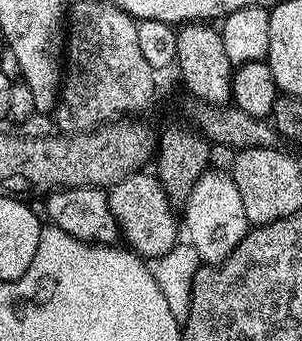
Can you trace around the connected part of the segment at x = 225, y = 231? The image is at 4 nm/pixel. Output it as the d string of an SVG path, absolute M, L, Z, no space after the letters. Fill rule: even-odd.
M207 170L192 186L192 194L184 206L184 232L188 235L188 242L198 252L199 261L208 264L220 264L236 250L238 243L245 238L248 231L248 221L244 214L244 202L240 198L240 190L236 190L236 182L229 171Z

